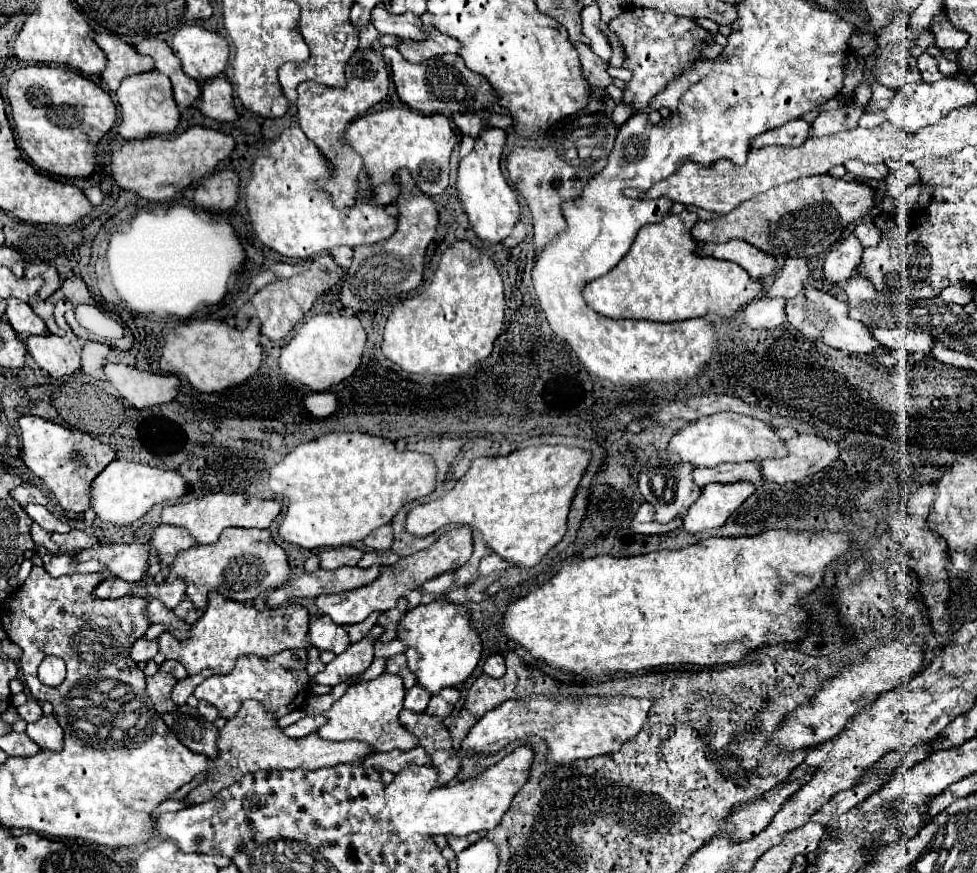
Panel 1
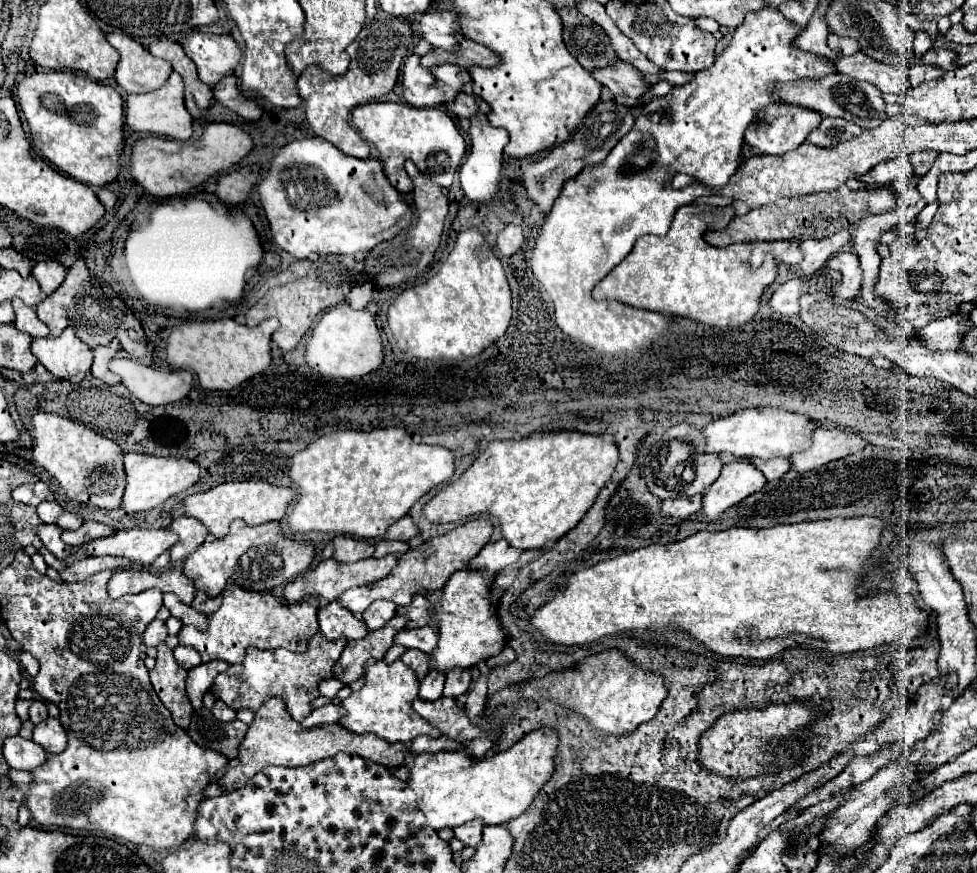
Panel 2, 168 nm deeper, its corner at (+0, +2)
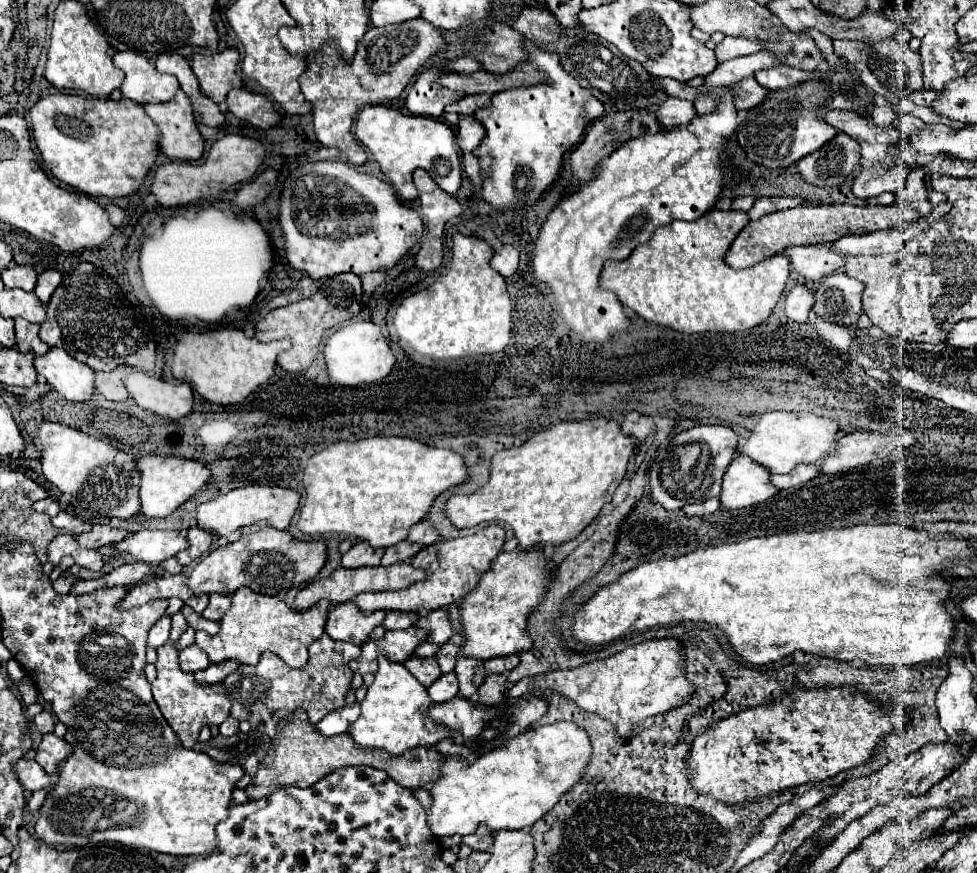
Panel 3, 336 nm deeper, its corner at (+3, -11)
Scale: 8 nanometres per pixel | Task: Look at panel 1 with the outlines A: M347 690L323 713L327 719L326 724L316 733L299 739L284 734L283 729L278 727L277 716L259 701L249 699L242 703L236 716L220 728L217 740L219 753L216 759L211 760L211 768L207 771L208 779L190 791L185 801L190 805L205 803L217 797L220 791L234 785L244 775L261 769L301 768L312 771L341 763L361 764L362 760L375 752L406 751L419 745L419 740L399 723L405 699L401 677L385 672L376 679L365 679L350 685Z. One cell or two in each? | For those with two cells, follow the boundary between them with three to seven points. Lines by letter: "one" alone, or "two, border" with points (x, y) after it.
A: two, border (316, 732), (323, 738), (335, 741), (347, 741), (349, 739), (364, 741), (375, 751)

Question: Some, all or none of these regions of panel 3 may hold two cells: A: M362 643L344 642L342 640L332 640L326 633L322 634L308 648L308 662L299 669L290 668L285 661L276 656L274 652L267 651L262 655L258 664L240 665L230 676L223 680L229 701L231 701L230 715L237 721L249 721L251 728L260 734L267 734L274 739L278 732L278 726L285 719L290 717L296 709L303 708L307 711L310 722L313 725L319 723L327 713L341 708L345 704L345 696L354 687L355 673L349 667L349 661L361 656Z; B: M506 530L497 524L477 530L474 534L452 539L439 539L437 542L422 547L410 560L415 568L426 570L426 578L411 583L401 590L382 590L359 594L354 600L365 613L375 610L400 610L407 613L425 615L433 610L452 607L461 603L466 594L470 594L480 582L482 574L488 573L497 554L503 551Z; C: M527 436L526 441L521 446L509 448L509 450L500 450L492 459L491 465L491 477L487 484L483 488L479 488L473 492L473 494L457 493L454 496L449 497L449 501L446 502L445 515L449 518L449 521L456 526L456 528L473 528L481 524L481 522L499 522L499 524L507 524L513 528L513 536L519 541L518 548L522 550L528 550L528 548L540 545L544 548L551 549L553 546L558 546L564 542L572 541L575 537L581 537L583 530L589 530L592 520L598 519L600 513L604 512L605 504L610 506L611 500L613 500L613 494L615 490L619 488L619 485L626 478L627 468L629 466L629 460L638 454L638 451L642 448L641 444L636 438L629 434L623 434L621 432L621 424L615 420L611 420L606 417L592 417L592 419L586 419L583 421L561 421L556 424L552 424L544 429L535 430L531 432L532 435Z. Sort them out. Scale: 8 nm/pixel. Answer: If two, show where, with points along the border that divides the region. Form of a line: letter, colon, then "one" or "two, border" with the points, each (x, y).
A: one
B: one
C: one

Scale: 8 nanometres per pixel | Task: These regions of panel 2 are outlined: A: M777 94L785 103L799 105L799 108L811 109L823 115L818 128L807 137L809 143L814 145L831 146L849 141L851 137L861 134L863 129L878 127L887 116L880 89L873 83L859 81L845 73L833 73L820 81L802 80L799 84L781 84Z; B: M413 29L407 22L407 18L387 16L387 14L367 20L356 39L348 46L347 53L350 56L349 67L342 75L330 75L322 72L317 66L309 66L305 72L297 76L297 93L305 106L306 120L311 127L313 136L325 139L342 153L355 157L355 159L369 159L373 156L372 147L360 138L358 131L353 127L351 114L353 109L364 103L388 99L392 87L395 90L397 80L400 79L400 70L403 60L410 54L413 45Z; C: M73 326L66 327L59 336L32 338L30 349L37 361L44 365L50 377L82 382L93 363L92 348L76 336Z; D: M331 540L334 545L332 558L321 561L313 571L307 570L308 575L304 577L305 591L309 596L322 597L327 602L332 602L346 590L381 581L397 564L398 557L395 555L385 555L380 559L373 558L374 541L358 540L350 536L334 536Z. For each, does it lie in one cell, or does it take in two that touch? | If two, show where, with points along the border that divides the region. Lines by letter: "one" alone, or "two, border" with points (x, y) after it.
A: two, border (823, 117), (835, 116), (846, 118), (862, 129)
B: one
C: one
D: two, border (372, 557), (354, 562), (341, 562), (332, 558)

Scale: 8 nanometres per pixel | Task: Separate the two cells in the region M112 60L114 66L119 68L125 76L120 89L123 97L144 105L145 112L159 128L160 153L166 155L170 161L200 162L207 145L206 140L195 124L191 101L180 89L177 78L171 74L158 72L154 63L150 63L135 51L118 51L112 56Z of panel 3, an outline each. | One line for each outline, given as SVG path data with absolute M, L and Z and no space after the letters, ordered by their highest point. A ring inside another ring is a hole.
M118 51L112 60L125 76L120 89L124 98L142 105L159 104L171 101L180 90L175 76L158 72L154 63L150 63L140 53Z
M178 90L169 102L159 104L144 104L145 112L155 122L160 131L159 147L160 153L169 158L170 161L200 162L205 151L206 140L204 140L193 115L193 108L189 97Z

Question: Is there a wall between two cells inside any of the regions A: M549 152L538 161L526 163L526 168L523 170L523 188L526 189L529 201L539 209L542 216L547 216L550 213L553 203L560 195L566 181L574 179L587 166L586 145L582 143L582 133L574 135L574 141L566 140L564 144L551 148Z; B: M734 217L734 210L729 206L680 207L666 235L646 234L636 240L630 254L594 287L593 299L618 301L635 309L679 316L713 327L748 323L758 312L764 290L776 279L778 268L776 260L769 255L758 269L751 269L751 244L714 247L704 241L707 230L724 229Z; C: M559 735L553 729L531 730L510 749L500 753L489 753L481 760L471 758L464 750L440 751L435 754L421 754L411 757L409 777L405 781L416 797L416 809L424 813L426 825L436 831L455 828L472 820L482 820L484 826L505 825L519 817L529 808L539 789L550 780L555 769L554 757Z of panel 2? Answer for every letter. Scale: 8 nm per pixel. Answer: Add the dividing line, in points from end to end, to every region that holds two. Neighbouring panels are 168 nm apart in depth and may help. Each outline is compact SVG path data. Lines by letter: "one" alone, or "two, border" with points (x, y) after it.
A: one
B: one
C: one

